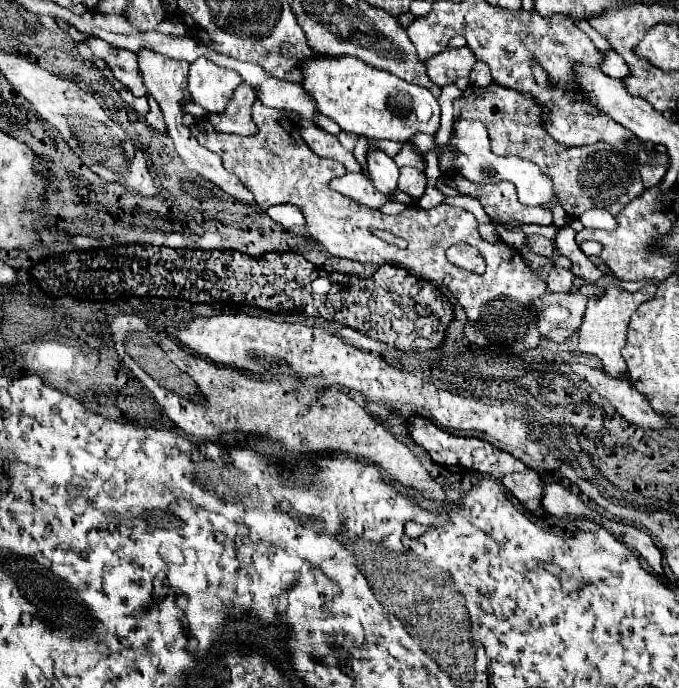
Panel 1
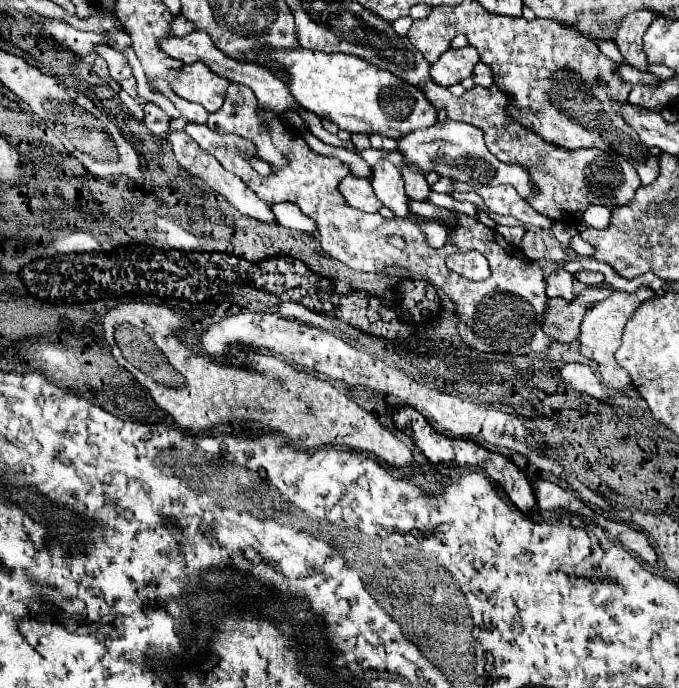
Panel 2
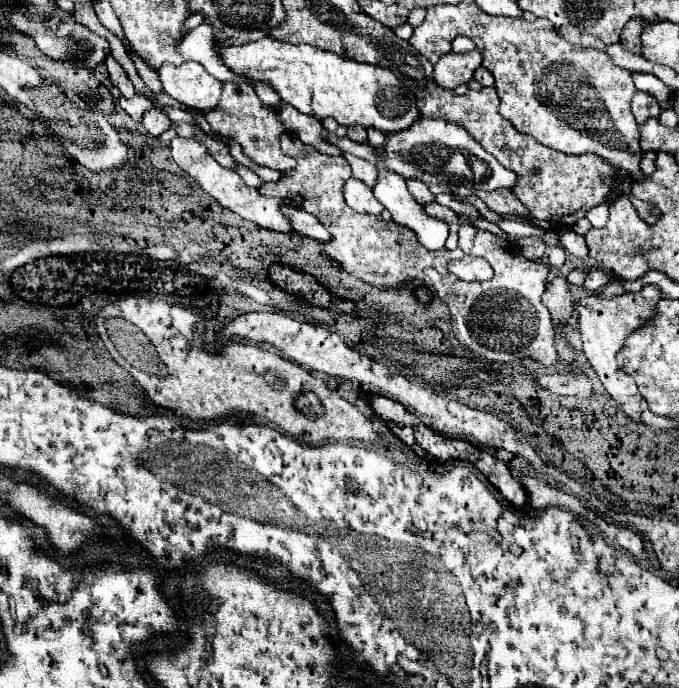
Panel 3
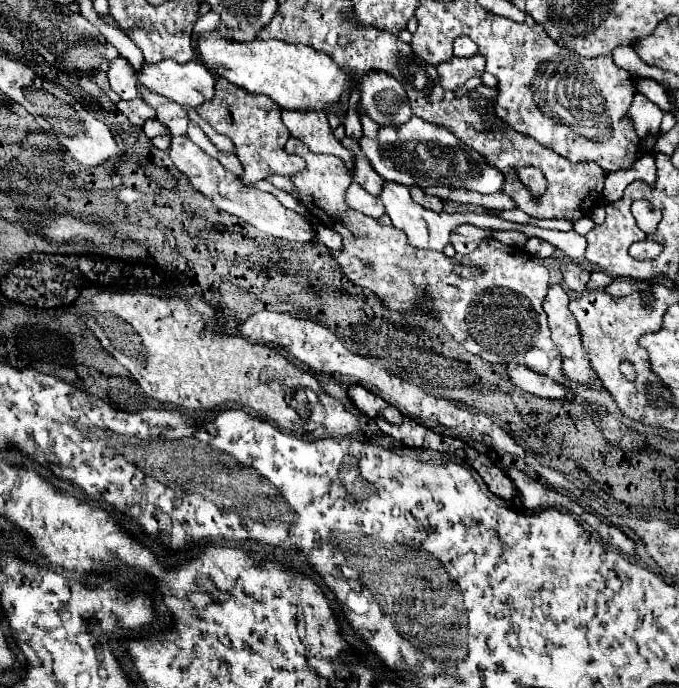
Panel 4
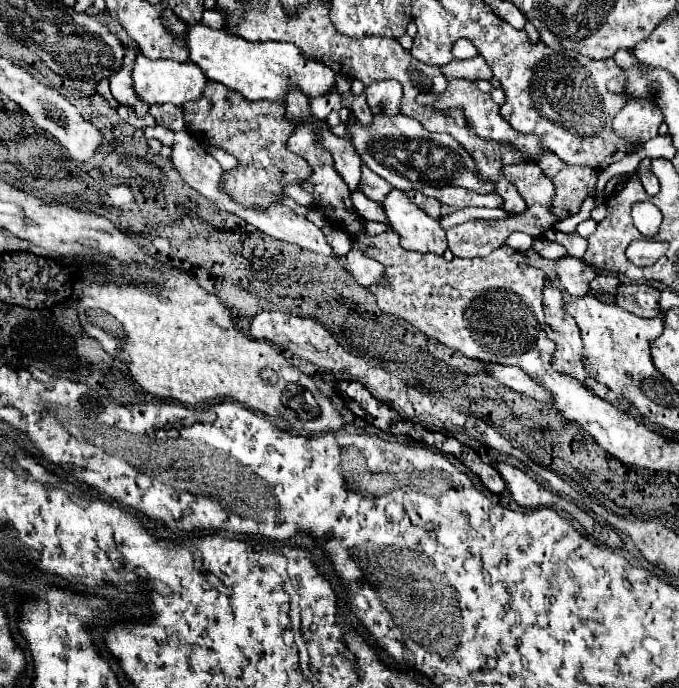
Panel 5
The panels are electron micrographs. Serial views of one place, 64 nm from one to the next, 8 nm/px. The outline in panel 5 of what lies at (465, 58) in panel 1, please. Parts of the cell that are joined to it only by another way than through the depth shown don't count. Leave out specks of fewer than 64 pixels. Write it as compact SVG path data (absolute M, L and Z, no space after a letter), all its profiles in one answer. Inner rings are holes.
M476 56L470 60L452 60L450 64L442 66L442 74L446 76L446 80L492 80L492 70L488 68L488 64Z

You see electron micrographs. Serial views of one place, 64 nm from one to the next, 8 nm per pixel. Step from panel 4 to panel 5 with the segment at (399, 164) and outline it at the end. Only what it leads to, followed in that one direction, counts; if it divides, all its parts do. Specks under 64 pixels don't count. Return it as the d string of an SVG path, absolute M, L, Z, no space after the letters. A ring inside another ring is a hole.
M374 116L370 126L364 126L358 118L348 128L356 152L364 166L388 180L394 188L404 192L422 190L426 186L462 186L480 194L494 192L492 182L480 182L476 176L476 162L472 156L448 134L436 134L424 130L416 120L406 116Z

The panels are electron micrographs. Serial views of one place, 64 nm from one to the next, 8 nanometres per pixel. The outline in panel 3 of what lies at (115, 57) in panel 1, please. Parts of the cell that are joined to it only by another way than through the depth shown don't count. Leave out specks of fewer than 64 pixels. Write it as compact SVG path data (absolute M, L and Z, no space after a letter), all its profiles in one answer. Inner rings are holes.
M112 56L106 58L106 66L108 66L110 82L120 90L120 94L122 94L124 98L132 98L136 92L134 92L134 86L132 86L132 82L130 82L128 74L124 72L124 68L122 68Z

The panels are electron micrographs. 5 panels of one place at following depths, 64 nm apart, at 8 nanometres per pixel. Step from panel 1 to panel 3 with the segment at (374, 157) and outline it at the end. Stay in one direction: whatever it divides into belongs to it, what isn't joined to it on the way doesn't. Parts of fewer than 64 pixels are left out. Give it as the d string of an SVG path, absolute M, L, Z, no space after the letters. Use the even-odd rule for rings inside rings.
M380 168L380 178L374 186L374 196L386 206L396 224L410 228L416 234L424 248L444 248L444 242L448 238L448 224L444 220L428 216L424 212L424 206L414 202L402 176L390 174L384 168Z

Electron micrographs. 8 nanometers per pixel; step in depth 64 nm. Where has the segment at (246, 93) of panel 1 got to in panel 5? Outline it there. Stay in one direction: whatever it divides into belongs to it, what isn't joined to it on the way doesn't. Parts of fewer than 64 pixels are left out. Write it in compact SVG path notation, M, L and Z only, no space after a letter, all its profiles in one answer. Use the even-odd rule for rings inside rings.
M210 82L208 88L204 88L204 96L192 104L184 104L184 122L186 130L198 138L204 138L204 144L210 144L214 148L222 148L234 158L238 158L236 170L224 172L224 188L222 192L226 196L232 196L236 204L242 208L268 208L268 204L278 204L284 194L286 184L300 184L312 176L312 168L308 162L286 148L286 140L290 138L294 130L294 120L286 116L286 106L272 100L246 100L238 92L232 92L230 88L224 88L218 82Z

